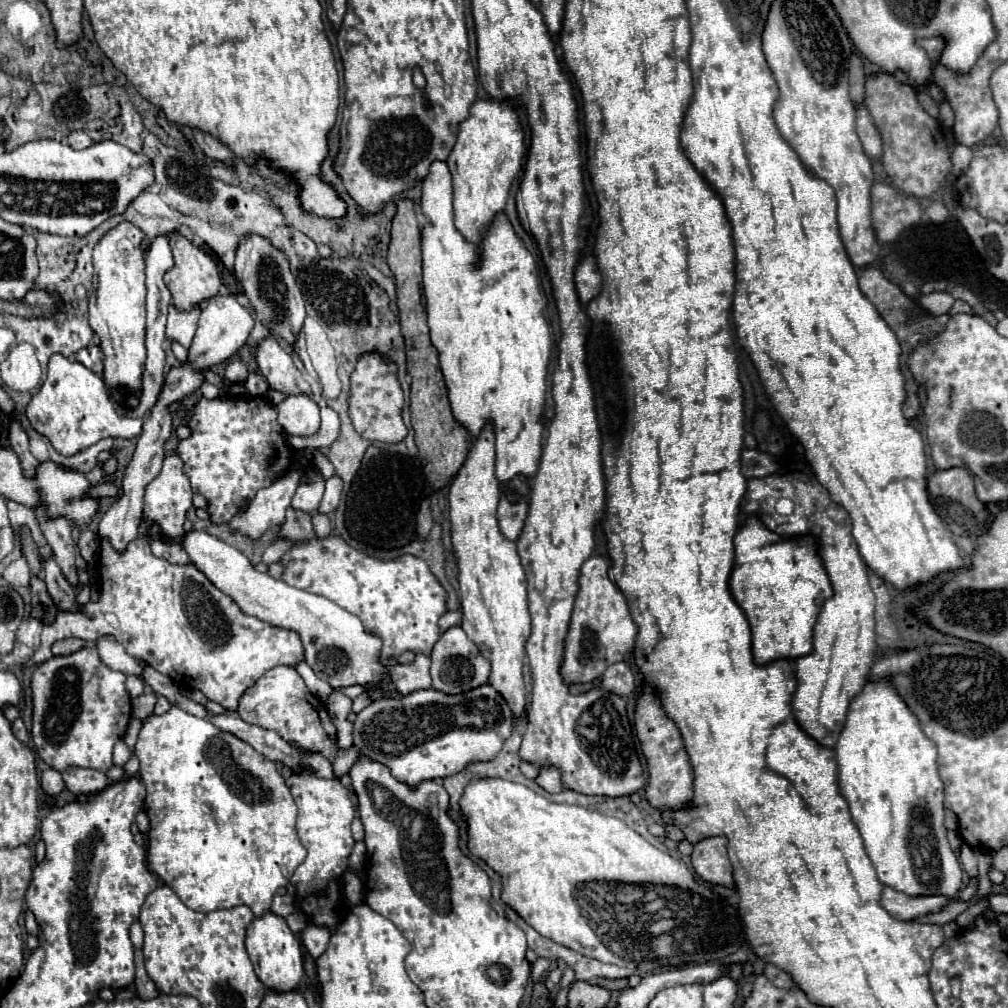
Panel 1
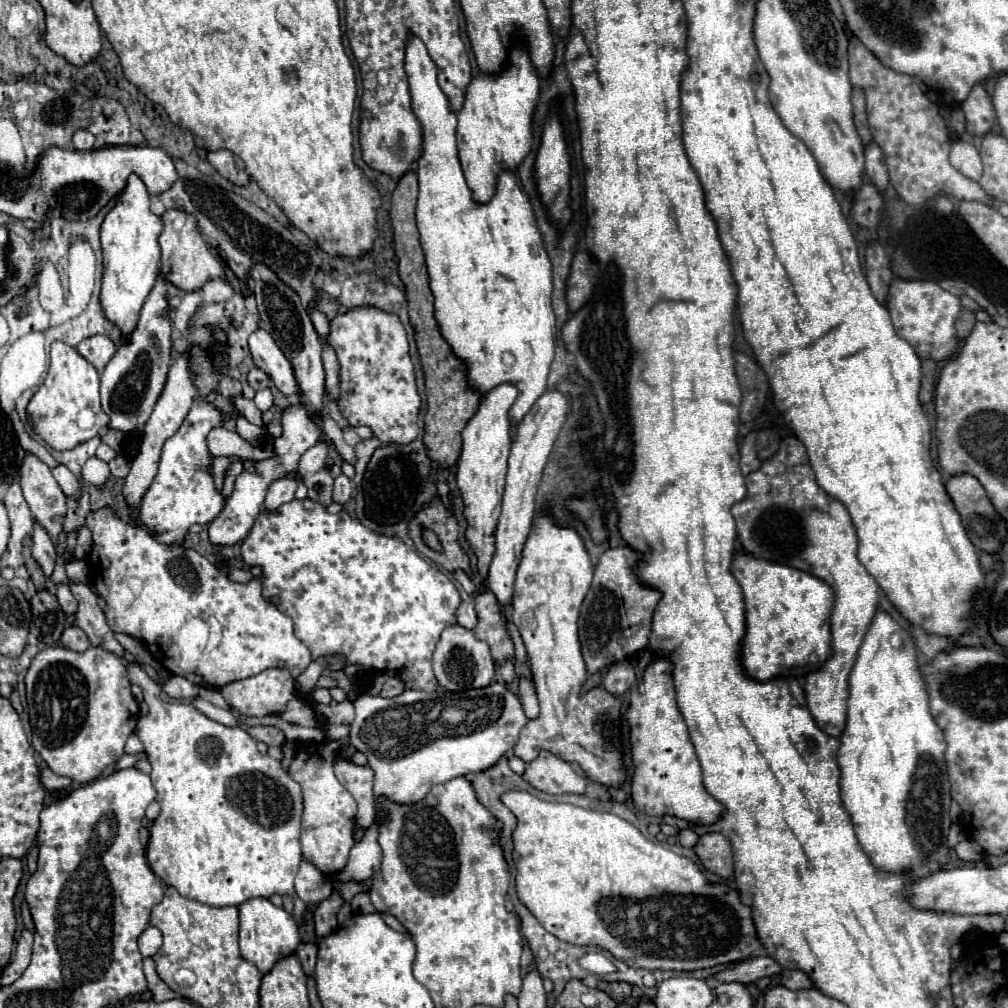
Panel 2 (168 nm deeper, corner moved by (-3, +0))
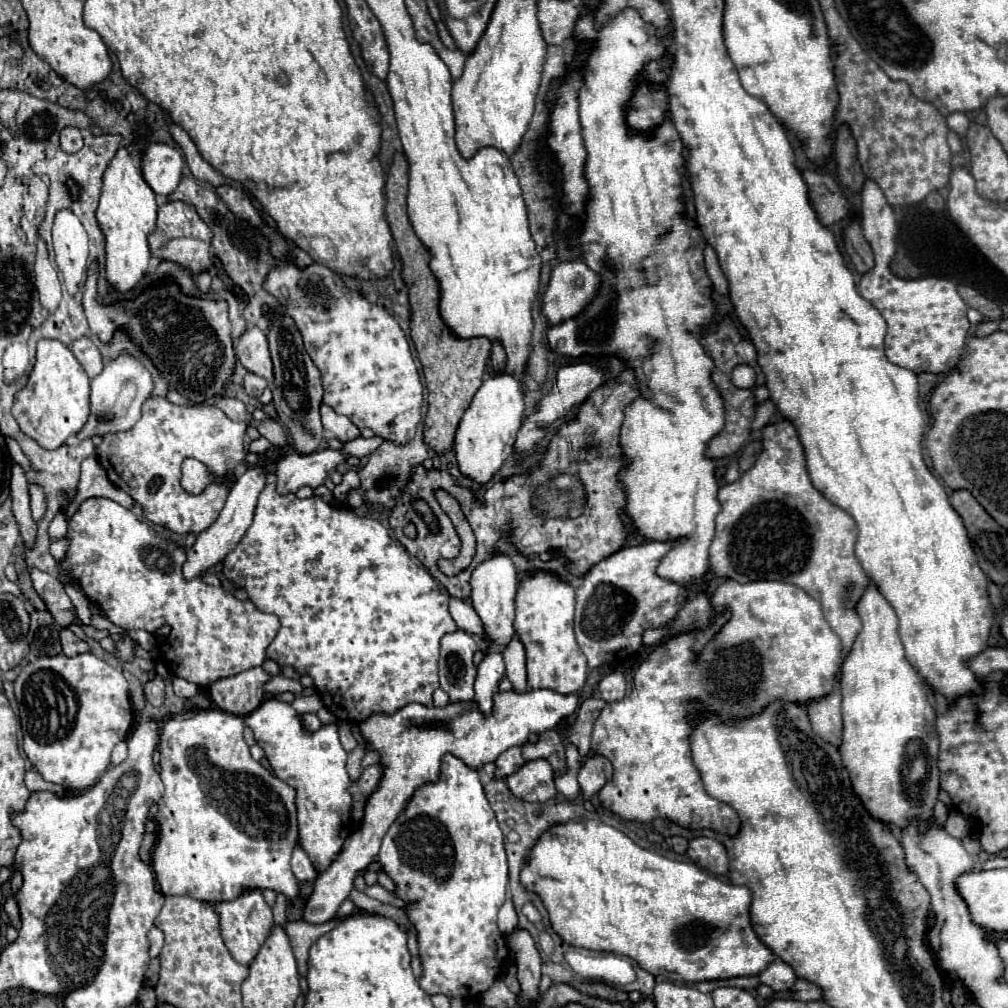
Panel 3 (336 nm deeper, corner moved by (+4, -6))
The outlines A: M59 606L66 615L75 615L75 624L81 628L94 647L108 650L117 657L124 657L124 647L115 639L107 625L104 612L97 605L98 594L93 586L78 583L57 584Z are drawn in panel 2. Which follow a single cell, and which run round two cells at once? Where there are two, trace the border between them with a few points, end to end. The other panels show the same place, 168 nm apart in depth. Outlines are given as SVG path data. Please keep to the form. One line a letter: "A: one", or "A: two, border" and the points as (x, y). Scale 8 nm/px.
A: two, border (70, 584), (70, 592), (77, 602), (75, 614)

